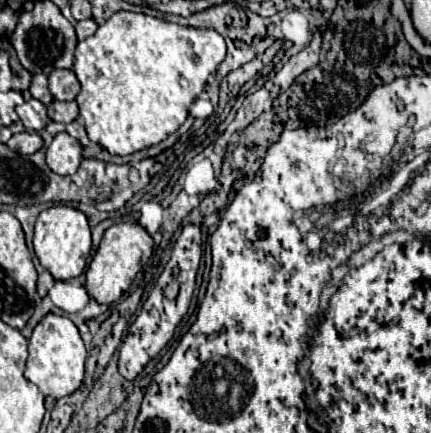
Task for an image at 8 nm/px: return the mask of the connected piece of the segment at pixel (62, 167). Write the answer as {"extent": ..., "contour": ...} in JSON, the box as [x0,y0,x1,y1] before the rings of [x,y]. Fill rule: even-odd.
{"extent":[46,132,82,174],"contour":[[[66,132],[54,136],[46,152],[46,164],[56,174],[74,174],[82,162],[82,144]]]}

